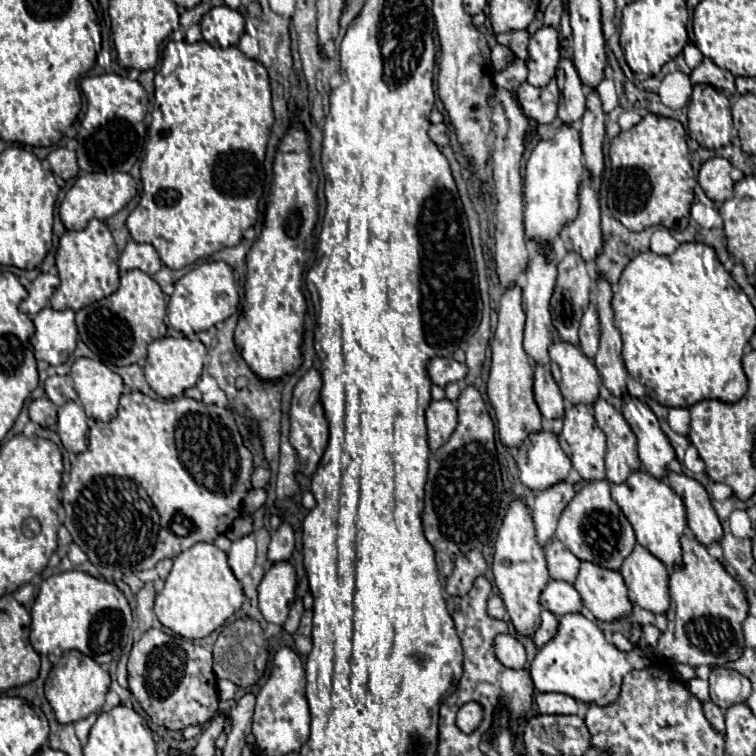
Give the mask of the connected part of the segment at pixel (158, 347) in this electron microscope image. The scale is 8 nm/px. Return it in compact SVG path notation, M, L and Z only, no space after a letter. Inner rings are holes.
M156 338L148 344L148 358L144 366L146 380L150 388L160 396L160 398L178 398L184 394L186 388L194 386L196 380L200 378L204 368L204 356L198 352L194 342L188 338Z

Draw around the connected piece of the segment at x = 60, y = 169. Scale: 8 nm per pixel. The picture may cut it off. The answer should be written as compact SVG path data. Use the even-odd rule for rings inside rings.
M56 148L48 154L48 164L50 164L50 170L54 172L54 176L60 176L64 180L70 180L70 178L76 178L80 168L76 164L76 152L68 150L68 148Z

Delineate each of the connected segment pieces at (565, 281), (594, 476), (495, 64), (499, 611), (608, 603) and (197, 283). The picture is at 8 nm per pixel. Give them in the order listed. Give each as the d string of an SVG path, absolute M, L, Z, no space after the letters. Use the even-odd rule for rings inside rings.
M568 252L558 264L558 278L550 300L552 324L564 342L578 344L578 326L588 308L590 286L592 280L582 256Z
M574 404L564 412L564 428L558 436L560 448L564 454L570 458L574 470L584 478L584 480L602 480L606 478L604 472L604 452L606 452L606 436L598 428L592 410L584 404Z
M497 43L491 49L491 66L494 71L500 71L506 67L514 58L513 52L506 46Z
M492 596L488 600L488 614L494 616L494 618L498 618L498 620L504 618L504 602L502 602L500 596Z
M584 560L580 564L574 588L578 590L582 604L598 620L616 620L630 612L628 590L620 572Z
M202 262L192 272L182 276L174 284L174 294L168 300L168 318L170 324L188 334L208 330L216 322L224 322L238 308L238 286L232 276L232 268L226 262ZM204 284L212 284L212 294Z

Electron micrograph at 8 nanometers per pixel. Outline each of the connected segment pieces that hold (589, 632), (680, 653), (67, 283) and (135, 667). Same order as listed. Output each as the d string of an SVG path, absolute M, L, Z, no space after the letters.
M542 610L540 617L540 627L532 634L532 640L538 648L540 646L542 648L538 650L538 654L534 656L534 660L530 664L530 674L532 674L534 686L540 692L560 692L560 694L568 694L584 704L596 702L598 706L608 706L610 702L614 702L618 698L622 678L630 670L644 668L650 662L650 656L644 654L640 648L634 648L630 652L618 650L614 644L610 644L604 638L604 634L596 626L596 622L580 612L564 614L560 620L556 620L556 616L550 614L550 611Z
M682 536L682 566L668 568L670 608L668 630L660 636L656 652L672 662L698 666L722 666L742 654L742 620L748 616L746 596L736 578L720 560L708 554L706 546L692 536Z
M92 220L84 230L68 230L60 236L56 250L56 268L60 286L54 290L50 304L54 310L80 310L100 298L110 296L118 288L118 248L102 220Z
M150 628L134 642L128 656L128 688L144 712L158 726L184 730L190 724L206 724L218 714L218 678L212 670L212 652L178 634Z

